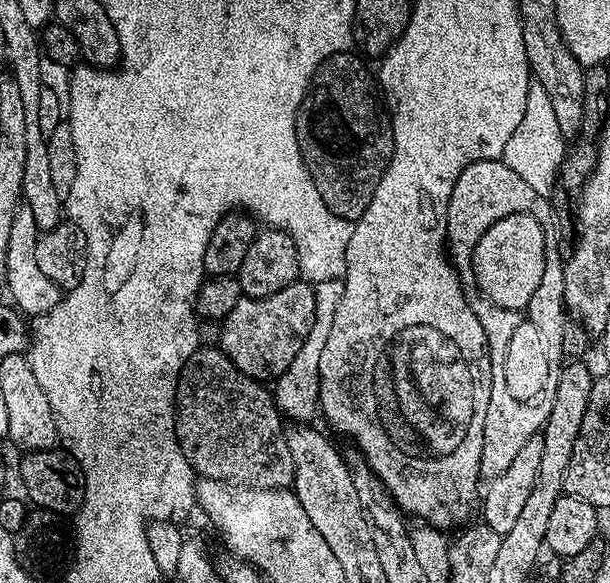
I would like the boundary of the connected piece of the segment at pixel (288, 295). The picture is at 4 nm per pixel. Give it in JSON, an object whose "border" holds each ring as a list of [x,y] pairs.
{"border":[[[307,281],[286,285],[286,289],[270,297],[241,297],[238,305],[234,305],[234,309],[230,309],[230,313],[219,324],[218,346],[230,357],[241,375],[261,381],[275,381],[286,372],[290,361],[294,360],[306,340],[311,322],[314,321],[314,307],[315,289]]]}

